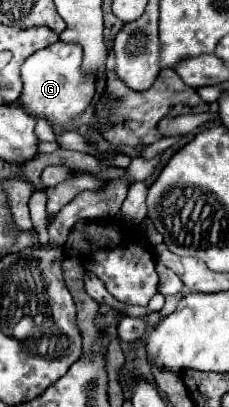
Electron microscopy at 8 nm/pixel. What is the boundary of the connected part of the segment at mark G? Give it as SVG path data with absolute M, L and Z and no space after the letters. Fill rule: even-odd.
M55 42L47 46L45 56L41 56L41 50L37 50L31 58L27 58L21 66L21 78L23 78L23 92L19 98L19 106L25 108L29 114L43 116L45 120L53 124L65 124L73 118L77 118L87 106L91 106L97 86L95 76L87 74L81 66L83 50L75 44Z

